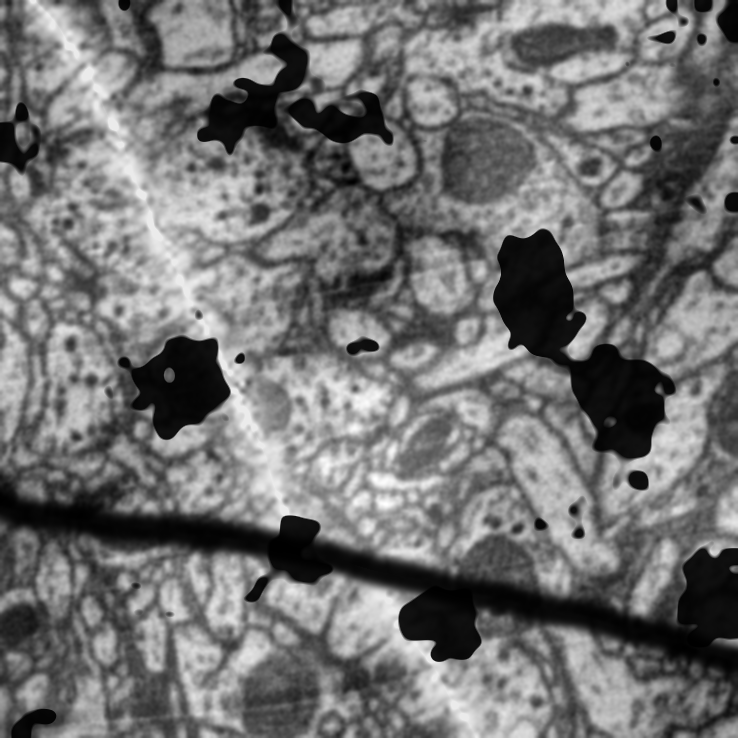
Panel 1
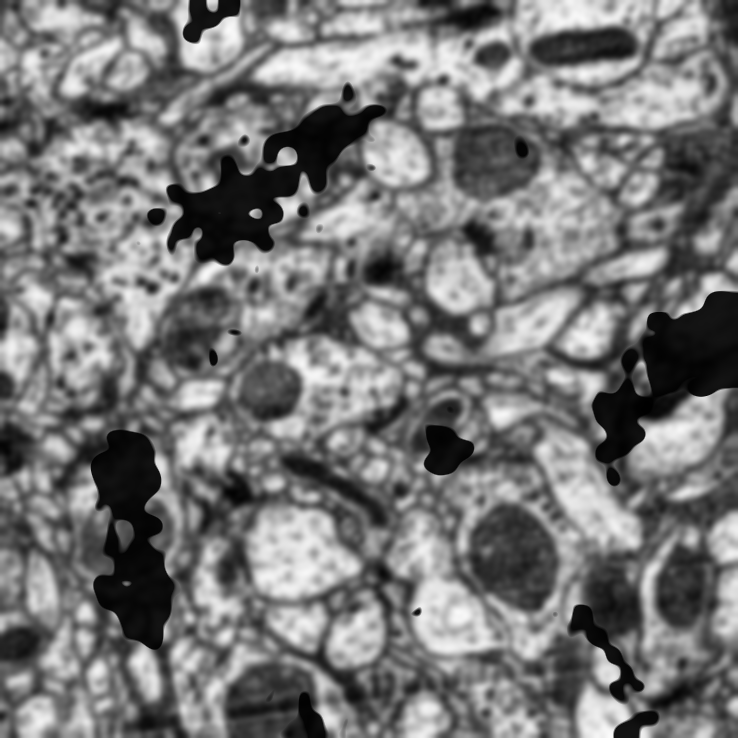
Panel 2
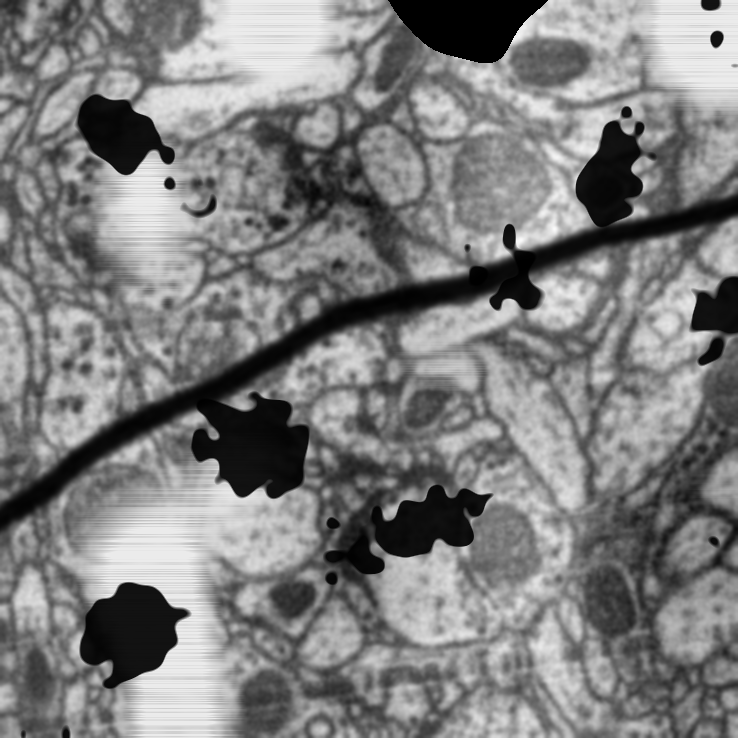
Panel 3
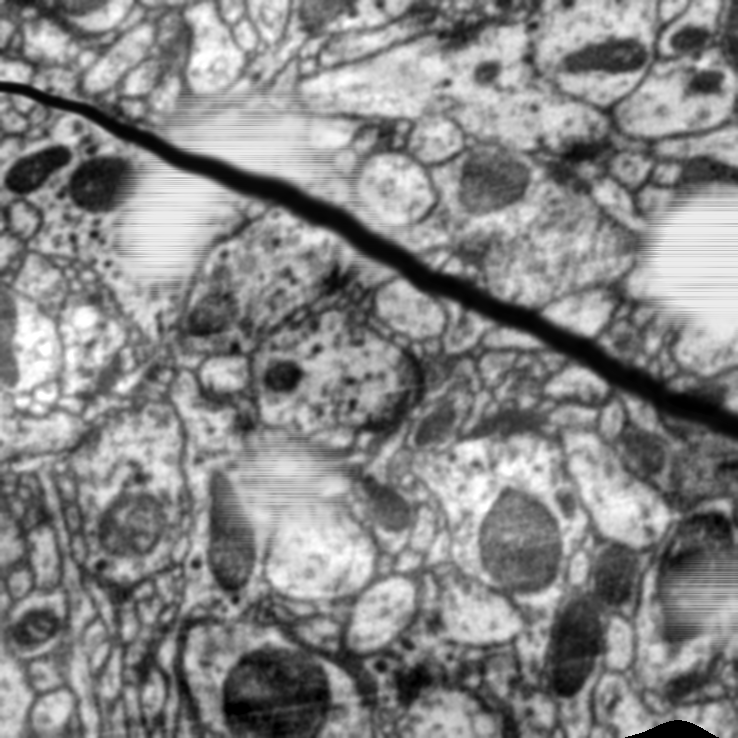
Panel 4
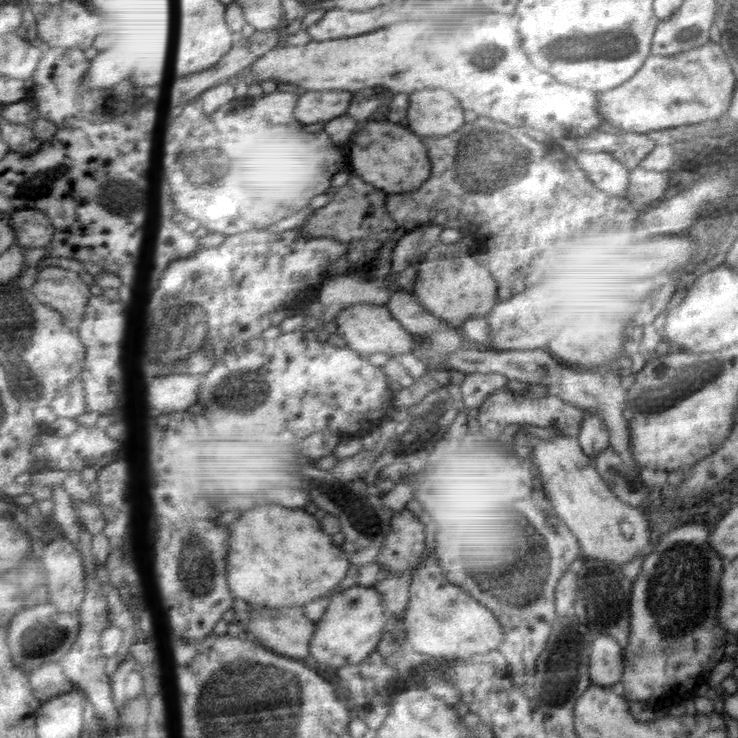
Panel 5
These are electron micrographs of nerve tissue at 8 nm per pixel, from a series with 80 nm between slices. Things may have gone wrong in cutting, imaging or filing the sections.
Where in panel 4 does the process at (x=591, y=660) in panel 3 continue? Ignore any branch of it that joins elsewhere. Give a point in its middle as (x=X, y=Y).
(x=620, y=647)

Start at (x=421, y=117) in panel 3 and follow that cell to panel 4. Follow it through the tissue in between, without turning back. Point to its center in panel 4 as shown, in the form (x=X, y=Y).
(x=432, y=139)

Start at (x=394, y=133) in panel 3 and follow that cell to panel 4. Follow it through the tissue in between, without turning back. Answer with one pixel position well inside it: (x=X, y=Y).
(x=398, y=191)

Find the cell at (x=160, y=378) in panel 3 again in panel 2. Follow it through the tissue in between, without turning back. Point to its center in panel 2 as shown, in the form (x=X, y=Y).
(x=157, y=371)

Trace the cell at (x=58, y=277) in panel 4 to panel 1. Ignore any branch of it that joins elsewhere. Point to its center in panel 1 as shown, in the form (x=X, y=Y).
(x=36, y=322)

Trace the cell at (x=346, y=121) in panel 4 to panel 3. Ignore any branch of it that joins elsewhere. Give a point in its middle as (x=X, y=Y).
(x=317, y=131)

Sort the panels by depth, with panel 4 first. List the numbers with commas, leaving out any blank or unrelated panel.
4, 5, 2, 1, 3

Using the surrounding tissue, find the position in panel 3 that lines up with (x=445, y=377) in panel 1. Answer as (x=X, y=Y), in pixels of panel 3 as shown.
(x=443, y=335)

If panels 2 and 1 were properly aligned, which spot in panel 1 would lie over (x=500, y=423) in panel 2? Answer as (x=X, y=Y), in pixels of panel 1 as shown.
(x=490, y=439)

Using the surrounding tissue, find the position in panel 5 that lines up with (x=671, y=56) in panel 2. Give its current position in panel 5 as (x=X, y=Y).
(x=667, y=56)

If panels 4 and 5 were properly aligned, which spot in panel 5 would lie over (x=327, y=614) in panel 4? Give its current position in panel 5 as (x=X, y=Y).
(x=304, y=621)

